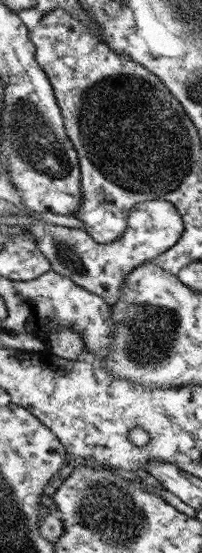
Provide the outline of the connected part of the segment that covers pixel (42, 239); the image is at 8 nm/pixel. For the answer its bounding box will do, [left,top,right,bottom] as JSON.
[25,200,186,304]

